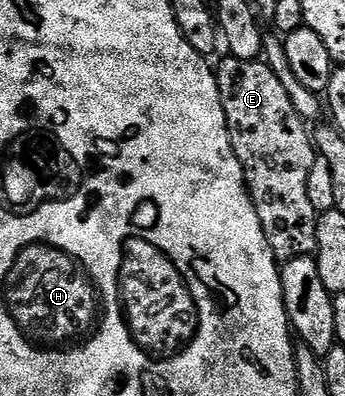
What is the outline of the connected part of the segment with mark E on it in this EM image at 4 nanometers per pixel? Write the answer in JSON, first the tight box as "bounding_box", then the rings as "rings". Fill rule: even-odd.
{"bounding_box":[216,57,320,261],"rings":[[[226,57],[222,64],[217,64],[216,74],[230,144],[244,169],[250,200],[254,202],[254,208],[262,222],[264,237],[268,237],[268,245],[275,259],[285,261],[301,255],[314,255],[318,250],[320,212],[315,209],[311,198],[308,197],[308,173],[312,173],[316,148],[311,132],[309,130],[306,132],[307,120],[302,119],[300,113],[296,113],[292,97],[288,97],[288,89],[280,85],[276,73],[262,59],[240,61]]]}

